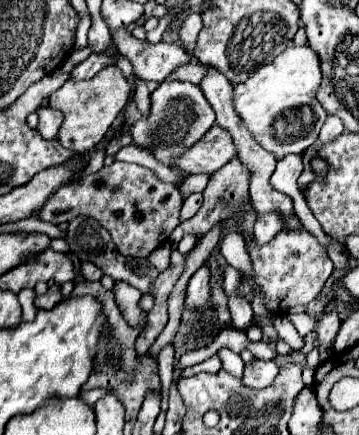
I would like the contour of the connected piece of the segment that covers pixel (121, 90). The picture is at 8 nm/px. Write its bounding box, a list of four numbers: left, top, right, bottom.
[49,64,133,152]

